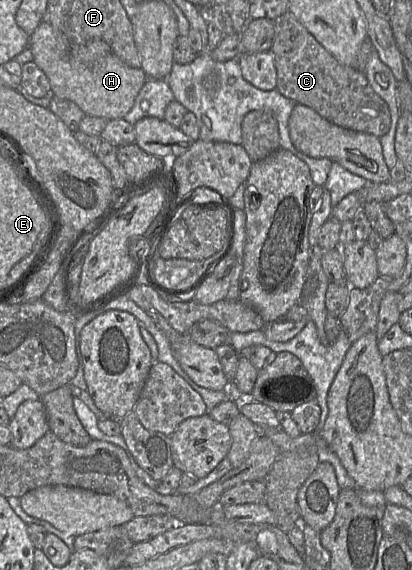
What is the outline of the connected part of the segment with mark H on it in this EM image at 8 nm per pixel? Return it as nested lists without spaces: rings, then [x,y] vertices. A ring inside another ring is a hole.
[[[41,21],[29,38],[28,47],[33,62],[45,73],[51,93],[76,103],[86,115],[108,120],[123,118],[133,107],[134,101],[148,79],[142,68],[132,68],[112,51],[95,62],[80,62],[72,55],[67,39],[48,22]]]

